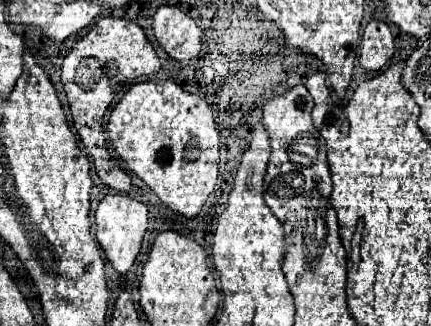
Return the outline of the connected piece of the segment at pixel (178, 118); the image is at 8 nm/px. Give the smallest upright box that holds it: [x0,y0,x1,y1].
[107,79,219,219]

